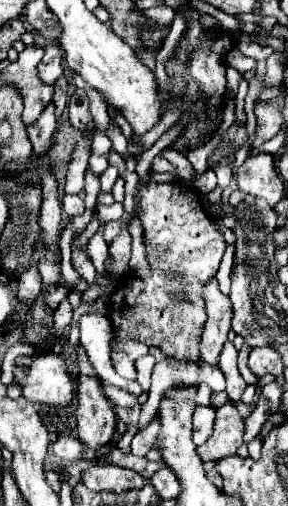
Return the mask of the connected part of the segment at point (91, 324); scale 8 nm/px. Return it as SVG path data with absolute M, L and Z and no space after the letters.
M87 314L79 320L81 336L79 342L87 350L95 371L110 384L117 386L131 394L139 396L142 393L136 381L129 381L119 376L111 363L110 342L113 338L113 324L103 314Z

